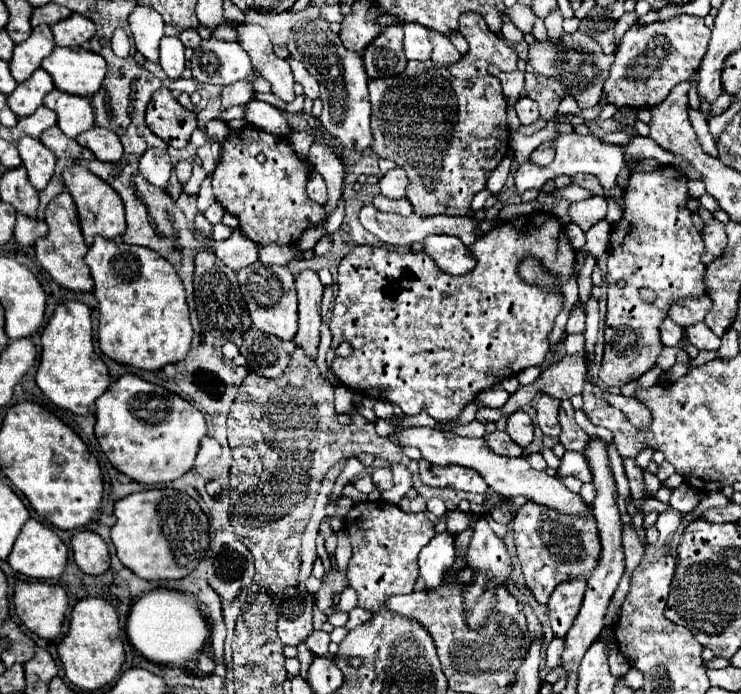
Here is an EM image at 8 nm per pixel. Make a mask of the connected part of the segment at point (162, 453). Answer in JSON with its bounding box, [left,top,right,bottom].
[95,375,207,485]

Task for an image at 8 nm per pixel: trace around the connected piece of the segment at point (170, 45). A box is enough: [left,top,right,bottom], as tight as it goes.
[159,37,185,77]

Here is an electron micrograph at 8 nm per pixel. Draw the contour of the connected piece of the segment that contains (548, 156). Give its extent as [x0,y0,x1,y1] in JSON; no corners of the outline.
[529,143,555,167]

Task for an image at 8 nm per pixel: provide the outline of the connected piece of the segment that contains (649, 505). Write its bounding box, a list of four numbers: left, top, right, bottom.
[633,499,671,513]

